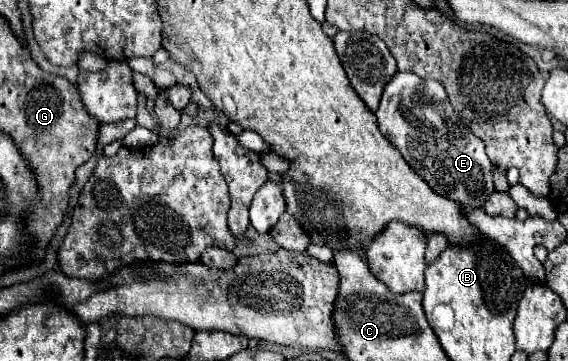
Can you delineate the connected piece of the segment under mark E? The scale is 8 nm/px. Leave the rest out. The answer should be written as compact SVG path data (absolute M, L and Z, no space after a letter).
M397 72L383 90L375 116L381 134L437 194L465 208L479 208L495 192L491 160L485 154L483 140L457 116L439 82L419 78L413 72Z

